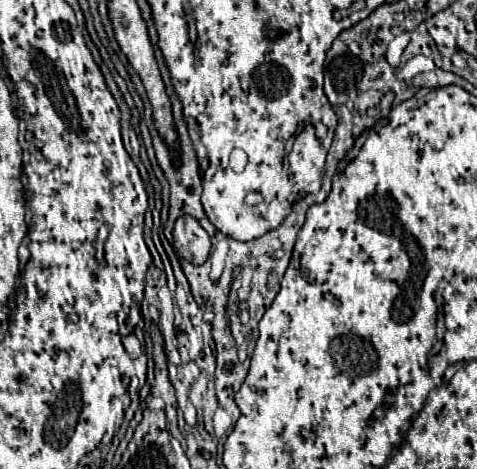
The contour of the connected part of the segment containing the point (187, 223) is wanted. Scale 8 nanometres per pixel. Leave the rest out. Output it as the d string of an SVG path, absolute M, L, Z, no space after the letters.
M190 215L180 217L174 225L172 235L174 235L176 249L186 261L194 265L200 265L206 261L210 251L210 237L196 219L192 219Z

